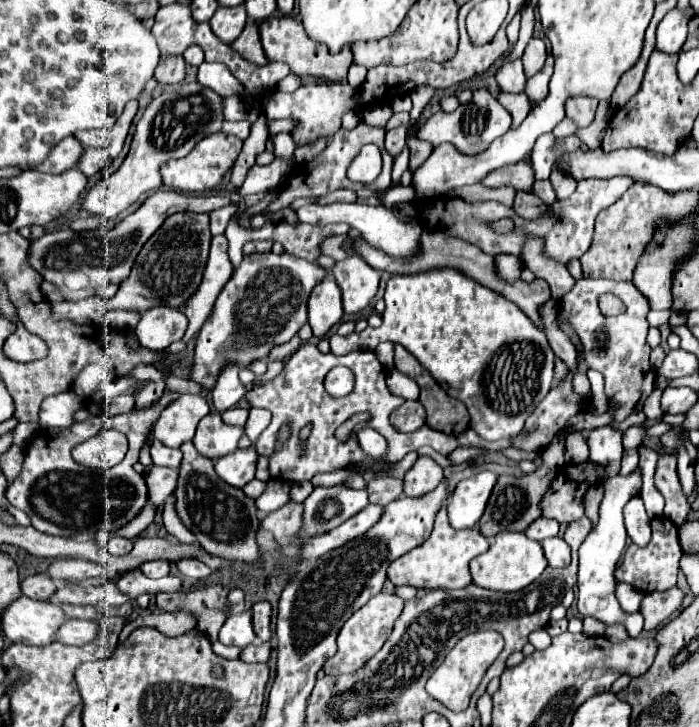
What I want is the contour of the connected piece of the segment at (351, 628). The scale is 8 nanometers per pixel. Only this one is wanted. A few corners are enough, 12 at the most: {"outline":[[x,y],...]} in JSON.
{"outline":[[376,594],[338,634],[326,674],[350,674],[386,642],[404,608]]}

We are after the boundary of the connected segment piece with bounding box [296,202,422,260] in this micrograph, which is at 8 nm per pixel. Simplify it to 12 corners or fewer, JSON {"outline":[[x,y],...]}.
{"outline":[[310,204],[300,222],[348,224],[392,258],[412,258],[420,224],[384,206]]}

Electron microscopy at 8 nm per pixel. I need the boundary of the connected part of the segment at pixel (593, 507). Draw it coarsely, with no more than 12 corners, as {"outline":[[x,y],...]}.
{"outline":[[592,486],[584,496],[584,512],[598,522],[602,486]]}

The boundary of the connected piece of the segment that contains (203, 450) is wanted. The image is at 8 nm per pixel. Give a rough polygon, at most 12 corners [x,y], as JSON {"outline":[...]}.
{"outline":[[220,412],[200,420],[192,442],[216,460],[238,448],[242,428]]}

